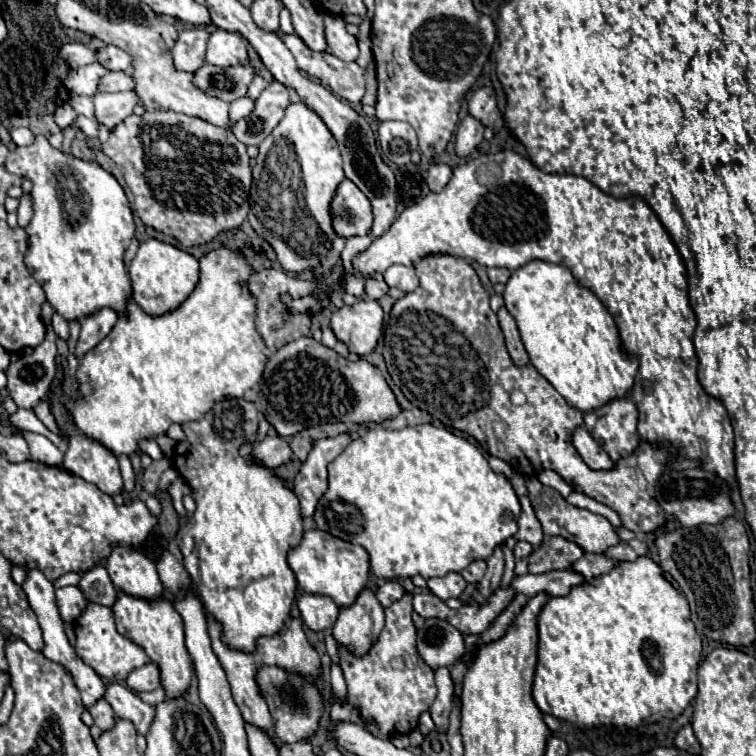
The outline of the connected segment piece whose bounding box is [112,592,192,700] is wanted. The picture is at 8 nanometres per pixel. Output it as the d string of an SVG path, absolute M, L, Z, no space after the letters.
M120 592L112 612L116 616L116 626L122 632L122 636L130 638L134 644L144 648L148 658L158 666L166 700L186 696L190 688L190 680L192 680L192 660L184 646L184 624L180 616L176 616L176 610L172 608L172 604L168 604L166 598L148 602L148 600L140 600Z

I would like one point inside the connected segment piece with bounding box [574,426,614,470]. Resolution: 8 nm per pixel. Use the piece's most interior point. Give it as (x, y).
(592, 454)

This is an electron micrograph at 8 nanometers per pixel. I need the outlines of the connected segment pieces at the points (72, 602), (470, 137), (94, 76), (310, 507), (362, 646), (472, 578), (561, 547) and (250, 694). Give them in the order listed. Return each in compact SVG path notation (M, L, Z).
M64 586L56 590L56 602L58 602L58 610L64 622L74 622L86 608L86 598L80 592L78 586Z
M466 116L456 130L456 140L454 140L456 156L460 158L470 156L480 146L482 134L484 134L484 126L478 120L472 120L472 116Z
M96 62L90 66L84 66L84 68L70 68L70 72L64 80L64 86L70 92L82 94L82 96L92 96L92 94L96 94L98 82L106 72L108 70L100 68L100 64L96 64Z
M338 434L334 438L316 440L306 462L294 478L294 494L300 500L302 516L312 516L320 496L328 488L328 472L326 466L350 444L350 434Z
M362 590L358 600L340 610L340 616L332 628L332 636L338 646L346 648L354 656L364 656L378 640L384 628L384 608L372 590Z
M476 560L470 566L466 566L460 574L464 576L466 582L480 582L484 578L484 572L486 572L486 562L484 560Z
M548 536L540 548L530 556L516 562L516 576L522 574L544 574L550 570L568 570L572 560L580 560L582 548L562 536Z
M208 616L208 632L210 632L210 638L212 638L212 648L222 664L222 668L226 670L226 676L228 676L228 682L230 682L230 688L232 688L232 696L234 696L234 702L238 704L240 712L242 712L242 718L260 728L262 732L266 732L272 742L278 746L280 740L274 732L274 722L272 722L272 716L268 712L268 706L264 704L264 698L260 696L260 688L256 688L256 680L252 680L252 676L256 674L256 660L254 660L254 654L246 654L246 652L236 652L236 650L230 650L222 640L220 640L220 624L216 624L216 620L212 620L212 616Z

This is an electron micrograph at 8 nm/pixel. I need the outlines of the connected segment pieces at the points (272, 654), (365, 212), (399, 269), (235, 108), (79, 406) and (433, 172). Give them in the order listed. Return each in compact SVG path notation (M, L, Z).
M292 618L288 630L270 638L260 638L256 654L264 664L276 664L288 672L316 676L320 670L320 656L308 644L300 618Z
M348 178L340 182L330 202L330 214L334 232L342 238L364 236L372 228L372 208L368 198Z
M390 266L384 272L384 280L390 288L398 288L402 292L412 292L418 288L418 276L412 266Z
M250 98L234 100L234 102L230 104L230 114L228 114L230 122L238 122L240 118L248 118L250 112L252 112L252 108L254 108L254 100L250 100Z
M220 248L202 256L200 282L178 310L152 318L130 300L128 314L118 318L110 334L92 348L76 368L80 384L72 408L72 422L76 428L90 440L106 446L114 456L132 456L138 452L140 440L166 434L172 422L186 424L200 420L216 402L242 398L254 388L264 372L266 344L254 326L256 300L252 300L248 288L244 288L244 280L248 280L250 274L252 268L246 264L244 256Z
M434 164L428 170L426 182L428 182L428 188L432 192L440 192L448 184L450 178L452 178L452 168L450 166L446 166L446 164Z

